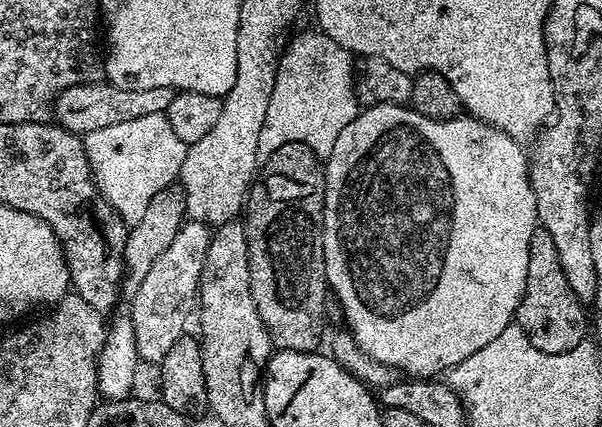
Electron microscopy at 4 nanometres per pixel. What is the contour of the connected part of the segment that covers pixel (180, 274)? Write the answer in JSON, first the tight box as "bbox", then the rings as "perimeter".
{"bbox":[130,221,212,363],"perimeter":[[[185,221],[174,240],[170,240],[170,248],[166,248],[166,252],[154,260],[154,268],[150,268],[150,272],[139,279],[140,288],[130,313],[136,337],[136,353],[146,362],[163,363],[176,341],[185,333],[184,321],[188,318],[188,305],[197,301],[202,268],[211,239],[212,230],[208,223]]]}

